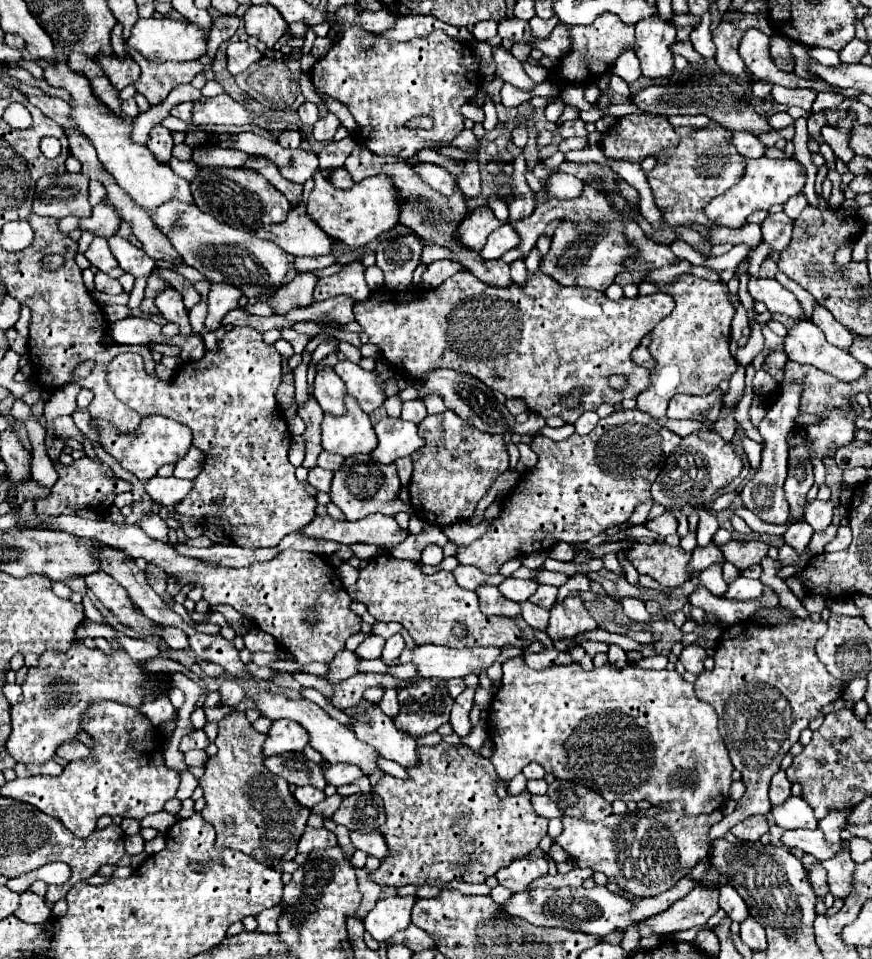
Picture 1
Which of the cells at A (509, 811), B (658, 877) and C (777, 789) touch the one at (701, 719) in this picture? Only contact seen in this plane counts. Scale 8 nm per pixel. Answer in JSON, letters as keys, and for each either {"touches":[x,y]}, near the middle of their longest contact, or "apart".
{"A":{"touches":[495,771]},"B":{"touches":[683,810]},"C":"apart"}

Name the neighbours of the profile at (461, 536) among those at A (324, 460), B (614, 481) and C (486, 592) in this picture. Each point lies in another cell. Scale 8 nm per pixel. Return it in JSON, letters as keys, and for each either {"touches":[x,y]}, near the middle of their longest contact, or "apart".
{"A":"apart","B":{"touches":[478,538]},"C":"apart"}

